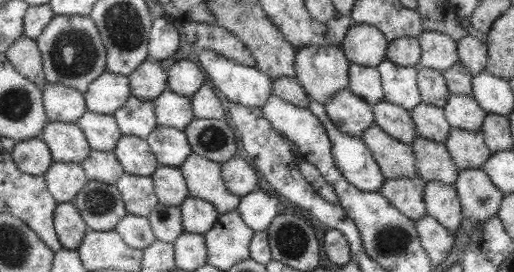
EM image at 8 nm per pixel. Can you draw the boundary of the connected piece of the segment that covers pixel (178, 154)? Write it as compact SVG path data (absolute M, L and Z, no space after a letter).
M158 125L147 140L161 165L180 168L194 154L189 137L182 129Z

